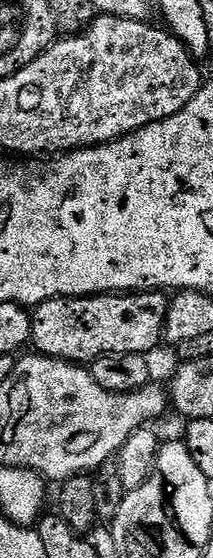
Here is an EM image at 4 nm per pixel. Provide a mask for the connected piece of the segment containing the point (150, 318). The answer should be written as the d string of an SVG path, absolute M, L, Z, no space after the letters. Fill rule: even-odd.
M159 290L134 294L58 296L34 305L29 344L38 355L70 360L72 364L84 366L105 354L151 354L164 339L168 301L168 297Z

